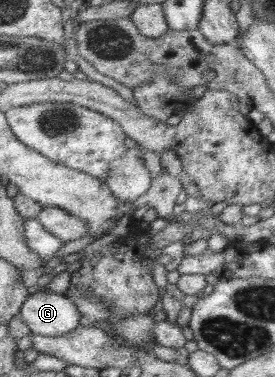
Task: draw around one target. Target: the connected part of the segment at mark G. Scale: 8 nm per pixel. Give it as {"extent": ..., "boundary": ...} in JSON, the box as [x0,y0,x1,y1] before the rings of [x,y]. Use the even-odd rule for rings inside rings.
{"extent":[19,289,82,336],"boundary":[[[35,289],[24,302],[19,318],[32,333],[63,336],[81,326],[82,314],[78,306],[65,294]]]}

